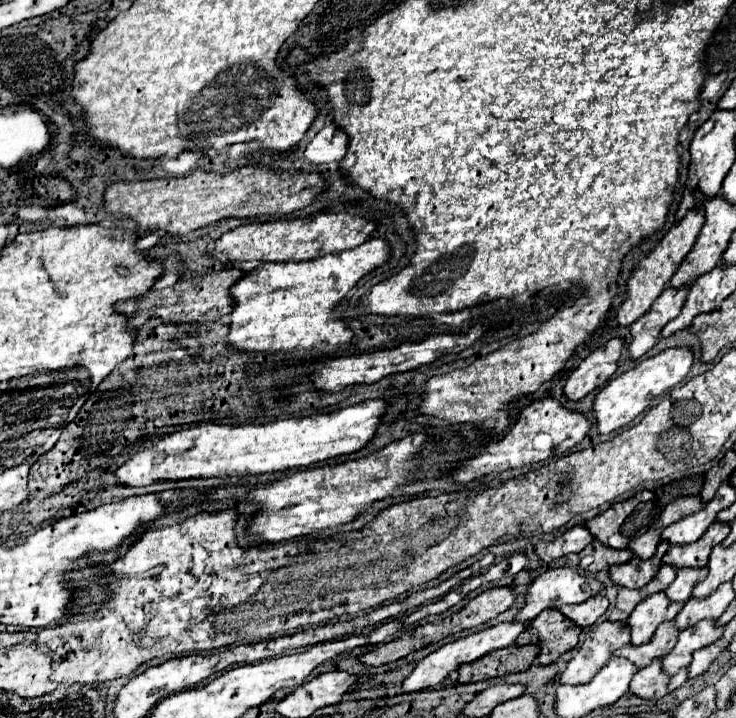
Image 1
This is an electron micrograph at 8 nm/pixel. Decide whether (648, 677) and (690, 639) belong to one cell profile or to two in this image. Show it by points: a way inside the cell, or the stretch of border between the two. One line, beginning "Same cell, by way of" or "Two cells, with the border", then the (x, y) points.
Two cells, with the border (660, 659), (662, 664), (662, 671), (667, 676), (676, 676), (682, 669), (688, 668)

